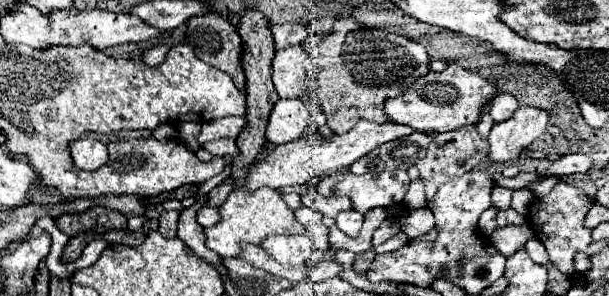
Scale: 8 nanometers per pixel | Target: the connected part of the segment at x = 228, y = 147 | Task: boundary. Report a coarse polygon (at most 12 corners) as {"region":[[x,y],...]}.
{"region":[[219,139],[203,145],[215,157],[237,155],[235,139]]}

